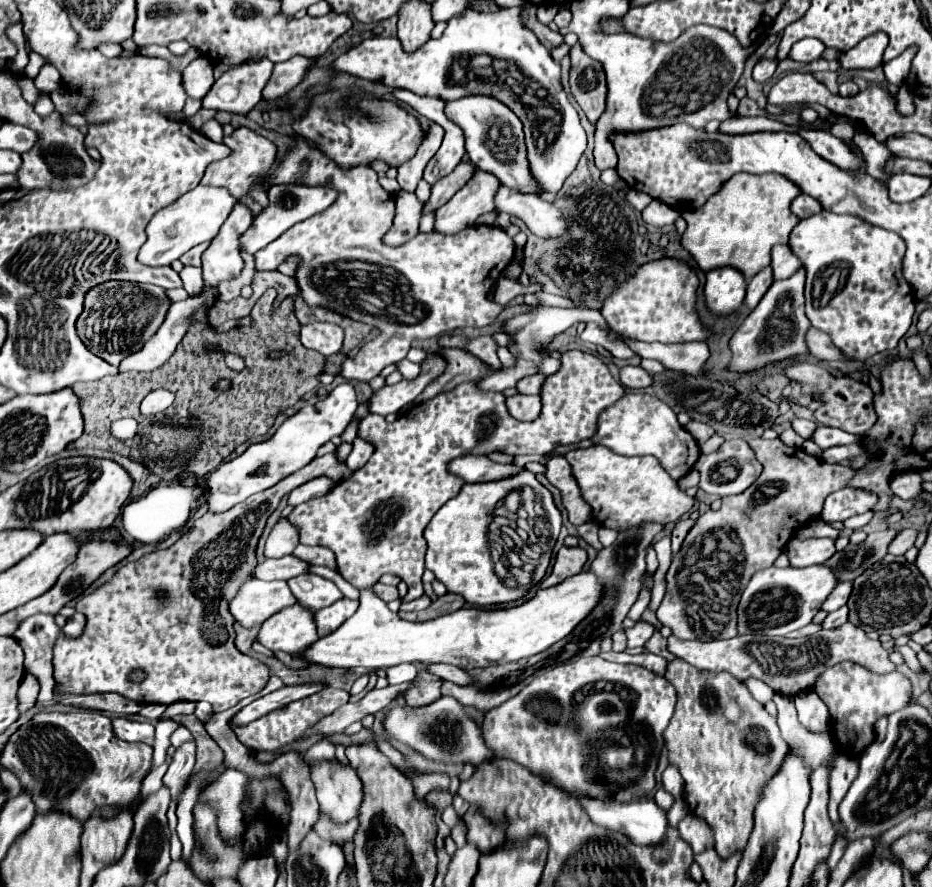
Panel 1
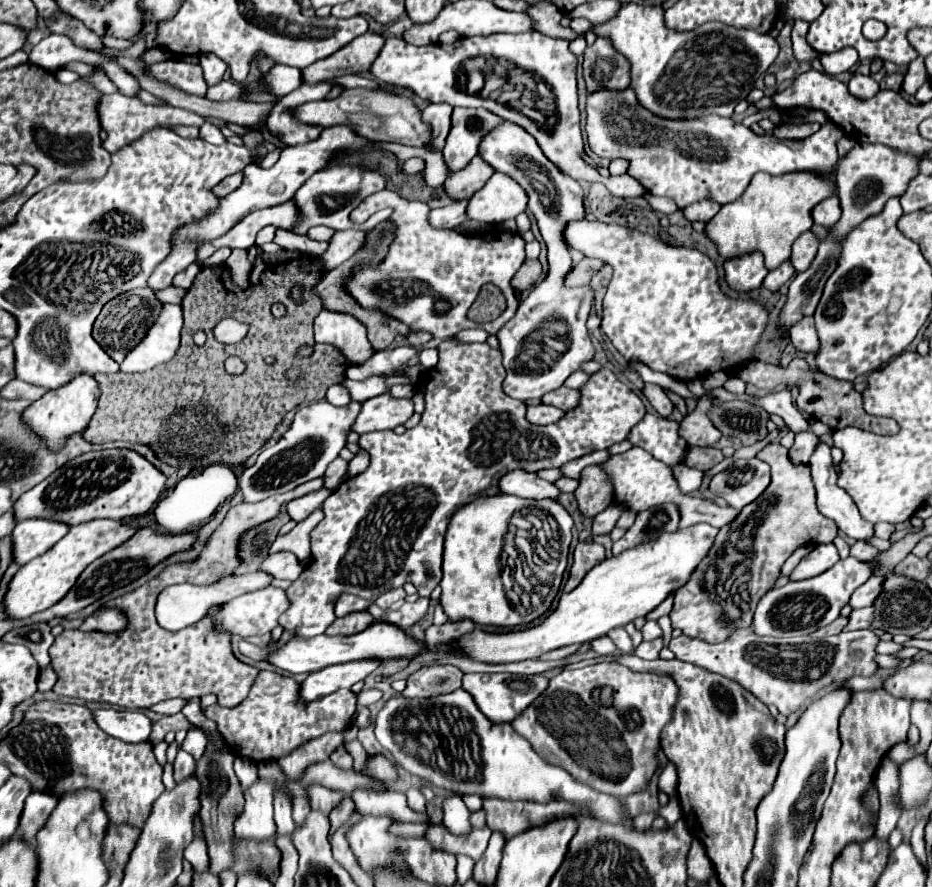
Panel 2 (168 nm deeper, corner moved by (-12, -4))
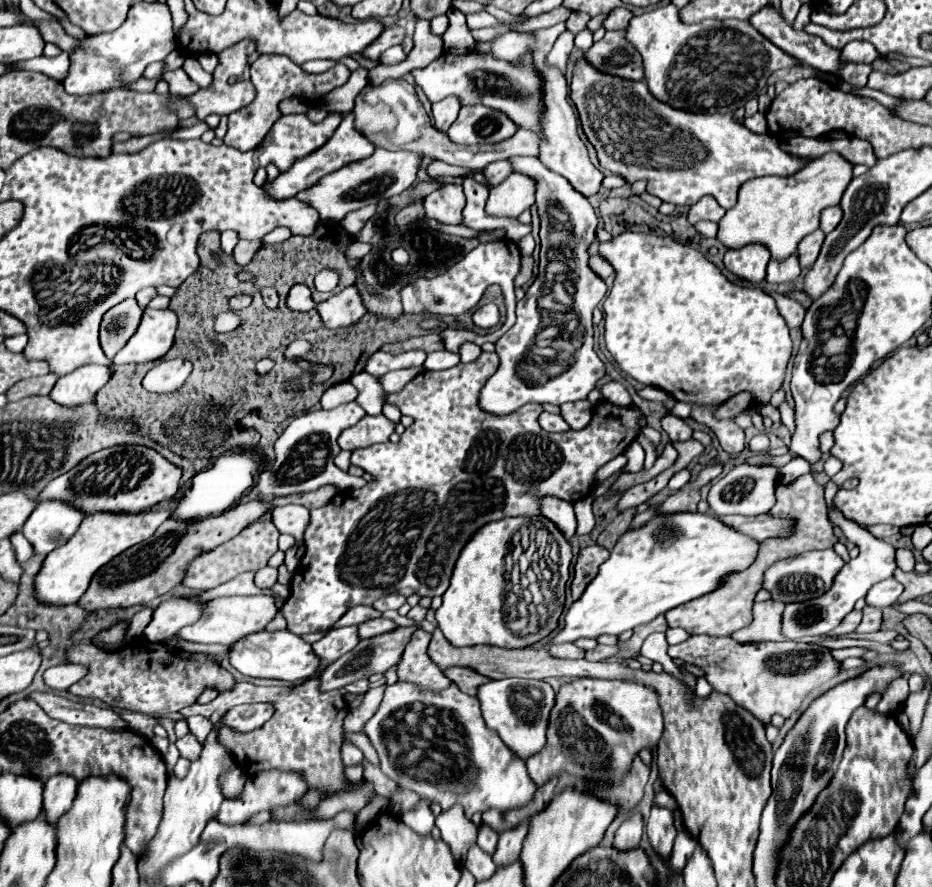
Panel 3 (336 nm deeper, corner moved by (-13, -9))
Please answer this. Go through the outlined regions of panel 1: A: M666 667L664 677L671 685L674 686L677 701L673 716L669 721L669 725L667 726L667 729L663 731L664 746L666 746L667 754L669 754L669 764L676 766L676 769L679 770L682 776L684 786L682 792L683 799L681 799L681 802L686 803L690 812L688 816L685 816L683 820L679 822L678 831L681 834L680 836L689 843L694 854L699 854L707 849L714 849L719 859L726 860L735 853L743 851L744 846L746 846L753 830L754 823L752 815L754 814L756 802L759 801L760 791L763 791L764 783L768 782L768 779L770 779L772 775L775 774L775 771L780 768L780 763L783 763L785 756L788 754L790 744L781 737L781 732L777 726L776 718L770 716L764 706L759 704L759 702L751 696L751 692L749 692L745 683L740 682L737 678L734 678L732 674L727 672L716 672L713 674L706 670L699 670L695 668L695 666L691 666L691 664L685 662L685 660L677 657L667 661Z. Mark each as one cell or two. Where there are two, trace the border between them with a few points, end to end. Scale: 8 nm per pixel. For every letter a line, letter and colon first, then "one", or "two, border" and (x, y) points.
A: two, border (690, 813), (708, 825), (711, 830), (714, 848)

